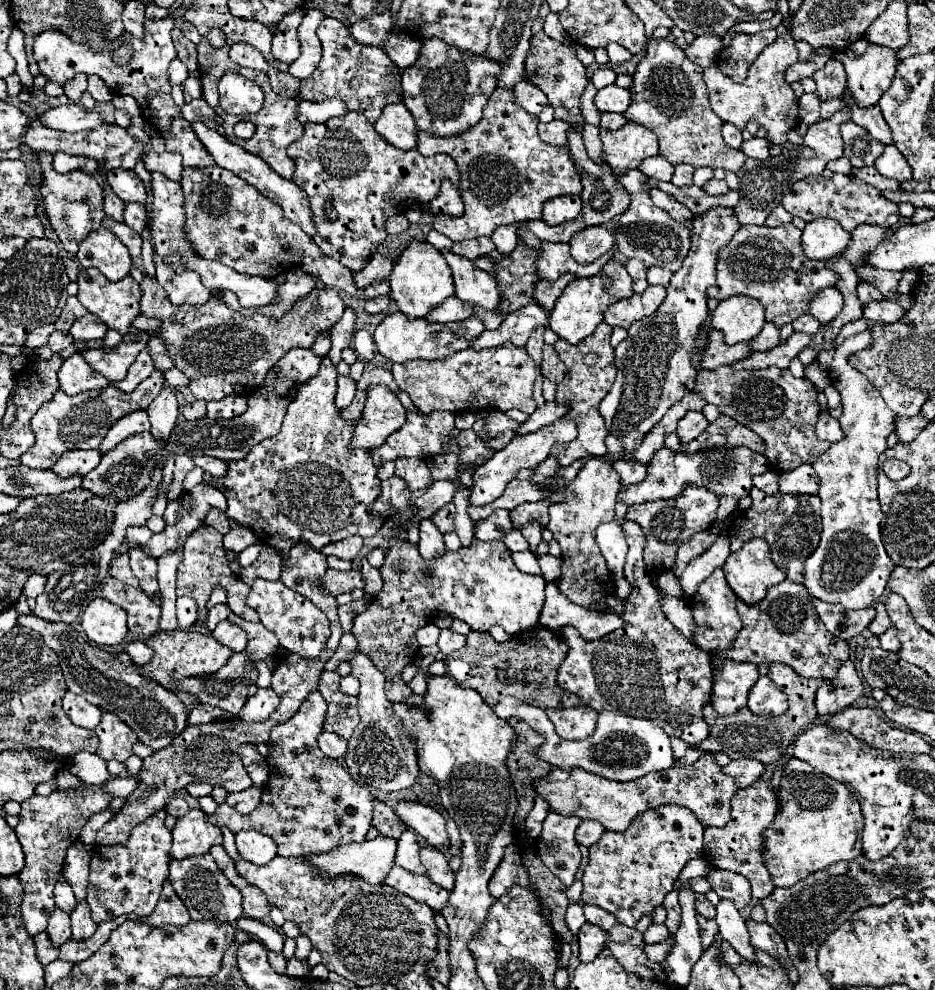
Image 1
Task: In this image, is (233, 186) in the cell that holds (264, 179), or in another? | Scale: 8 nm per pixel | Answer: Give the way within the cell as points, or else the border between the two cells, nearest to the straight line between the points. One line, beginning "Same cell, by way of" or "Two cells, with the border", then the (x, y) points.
Two cells, with the border (215, 165), (232, 171), (237, 177), (253, 185), (261, 195), (275, 201), (283, 210), (284, 216), (291, 223), (299, 225), (312, 238)

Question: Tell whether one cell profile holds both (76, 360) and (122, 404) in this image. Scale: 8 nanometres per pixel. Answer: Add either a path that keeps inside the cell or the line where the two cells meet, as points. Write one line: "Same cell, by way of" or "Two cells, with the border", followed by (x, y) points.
Two cells, with the border (60, 388), (67, 395), (78, 395), (79, 393), (84, 393), (85, 391), (103, 390), (112, 384)

